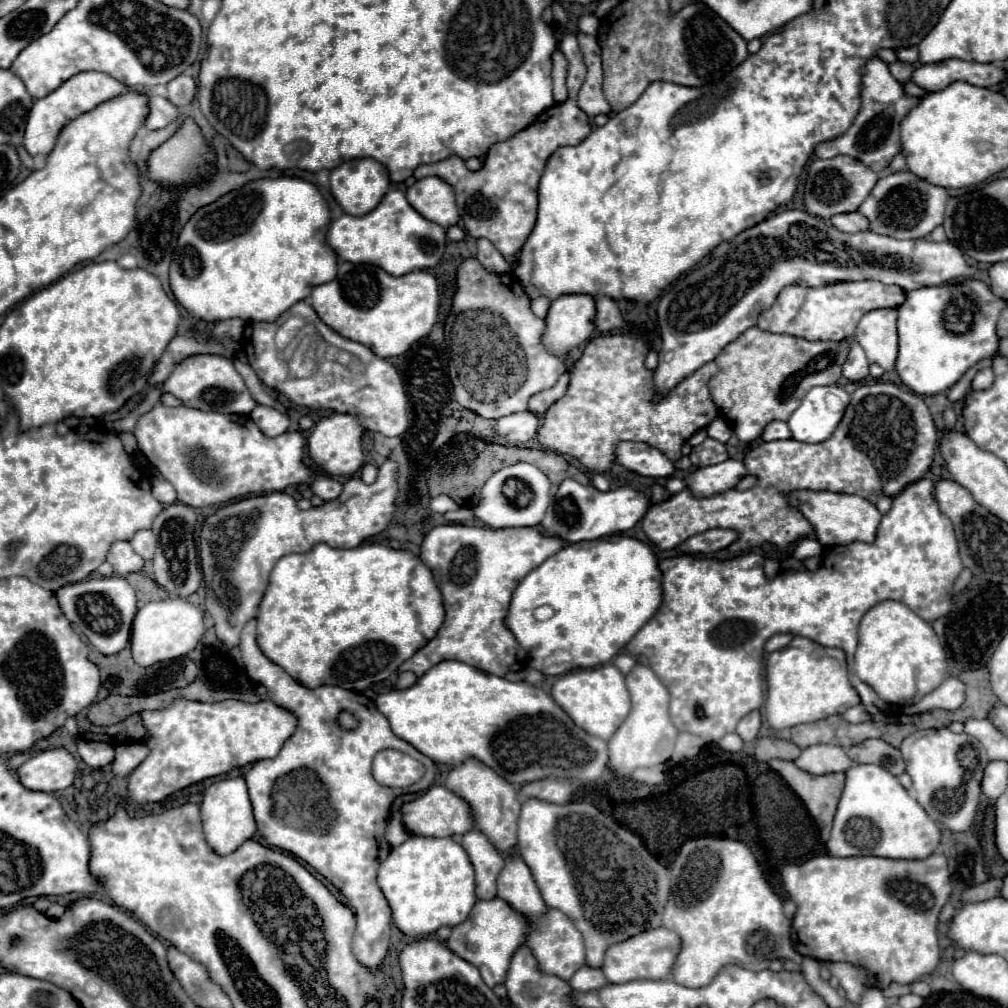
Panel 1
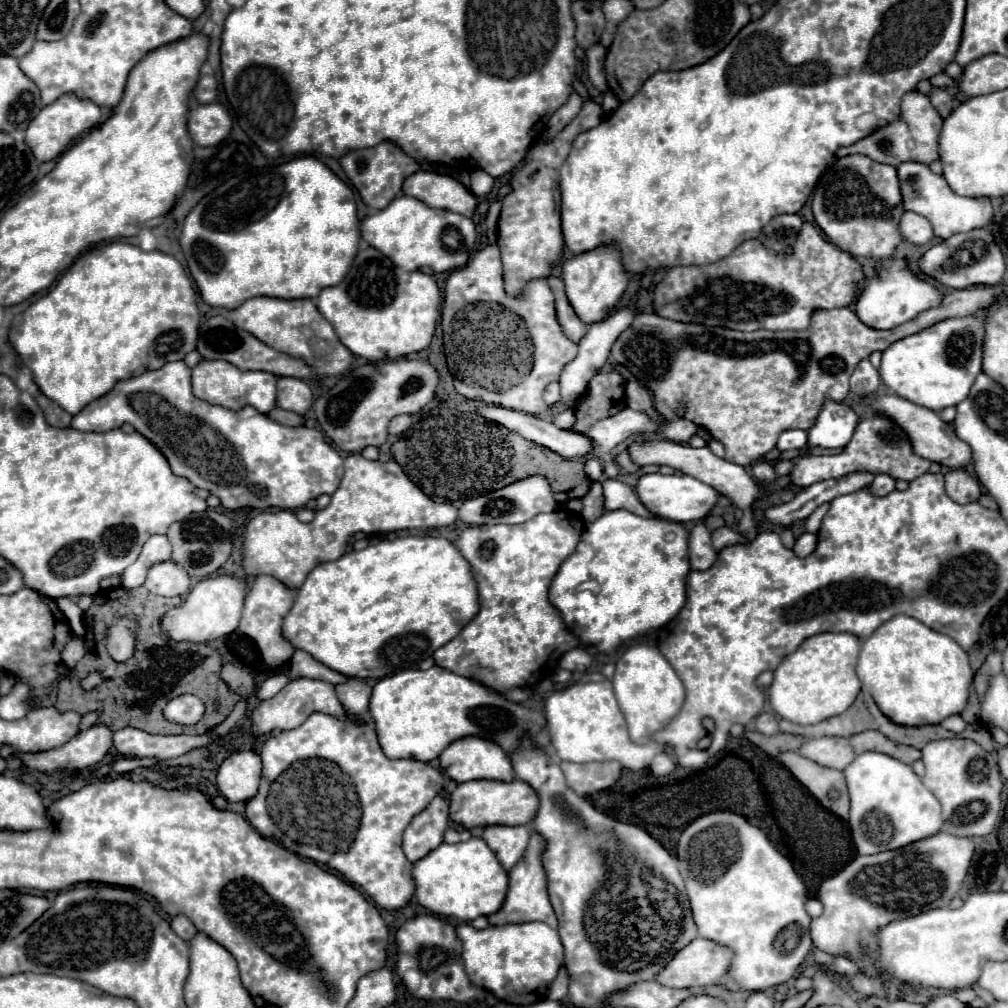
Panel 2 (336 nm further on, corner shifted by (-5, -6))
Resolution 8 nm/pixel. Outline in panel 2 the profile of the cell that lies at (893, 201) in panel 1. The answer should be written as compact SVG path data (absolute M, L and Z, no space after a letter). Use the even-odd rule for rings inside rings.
M902 162L898 166L898 178L902 186L902 206L904 210L912 210L916 214L922 214L930 220L934 234L938 238L950 238L958 232L968 232L974 228L984 228L992 220L994 208L990 198L966 198L958 196L950 190L948 182L944 182L944 176L934 174L928 164L922 162Z

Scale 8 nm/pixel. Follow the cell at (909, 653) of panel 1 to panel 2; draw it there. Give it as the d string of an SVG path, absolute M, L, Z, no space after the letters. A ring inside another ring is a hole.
M904 614L888 620L884 626L878 626L874 634L864 640L860 658L856 664L856 674L862 682L862 690L870 692L880 712L888 716L892 722L900 726L910 726L910 728L926 726L926 724L940 724L944 718L960 714L966 708L968 694L970 694L968 690L974 680L968 654L950 636L934 632L920 620L904 616Z

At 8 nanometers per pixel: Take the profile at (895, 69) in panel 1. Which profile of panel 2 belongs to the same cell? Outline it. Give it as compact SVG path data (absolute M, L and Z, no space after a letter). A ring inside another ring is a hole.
M936 88L936 90L930 94L930 102L932 102L932 106L938 110L938 114L940 114L942 118L946 118L946 116L952 112L952 108L954 108L954 100L952 100L950 92L944 90L944 88Z

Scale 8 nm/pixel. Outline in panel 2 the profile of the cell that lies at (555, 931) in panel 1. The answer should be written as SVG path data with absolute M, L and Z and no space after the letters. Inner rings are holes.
M462 922L456 926L456 934L462 942L462 962L466 968L466 974L474 986L480 986L482 990L492 992L496 998L500 998L506 1004L514 1006L528 1006L532 1002L540 1002L546 998L548 986L558 974L558 968L562 966L564 948L560 942L560 936L554 928L550 928L544 922L526 922L526 924L506 924L506 926L490 926L486 930L476 930L468 922Z

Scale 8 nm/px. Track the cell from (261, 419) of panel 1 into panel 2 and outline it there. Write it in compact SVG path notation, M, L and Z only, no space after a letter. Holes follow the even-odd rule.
M278 378L278 408L304 416L312 406L312 390L300 378Z

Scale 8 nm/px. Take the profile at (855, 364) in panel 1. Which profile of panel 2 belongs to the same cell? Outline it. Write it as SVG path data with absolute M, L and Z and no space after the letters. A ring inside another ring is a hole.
M866 358L856 366L856 370L854 370L852 378L850 378L850 390L854 394L858 394L858 396L866 396L866 394L876 392L878 388L880 388L880 374L870 364L870 360Z

